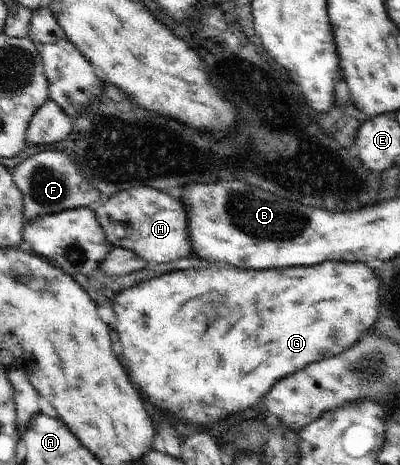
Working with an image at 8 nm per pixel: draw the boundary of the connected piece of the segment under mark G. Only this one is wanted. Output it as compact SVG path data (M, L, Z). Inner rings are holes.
M321 262L312 266L290 266L286 270L238 270L227 264L215 264L207 269L188 269L170 274L163 274L152 280L140 282L140 286L133 286L120 292L114 298L114 314L118 316L116 330L118 340L122 342L122 360L128 362L128 372L132 382L146 394L146 398L156 406L182 420L188 420L192 425L202 429L211 429L214 424L226 420L226 416L240 414L248 408L256 406L268 390L282 378L296 374L314 362L332 358L350 346L354 346L361 337L374 327L380 316L380 278L374 276L374 270L362 262Z

